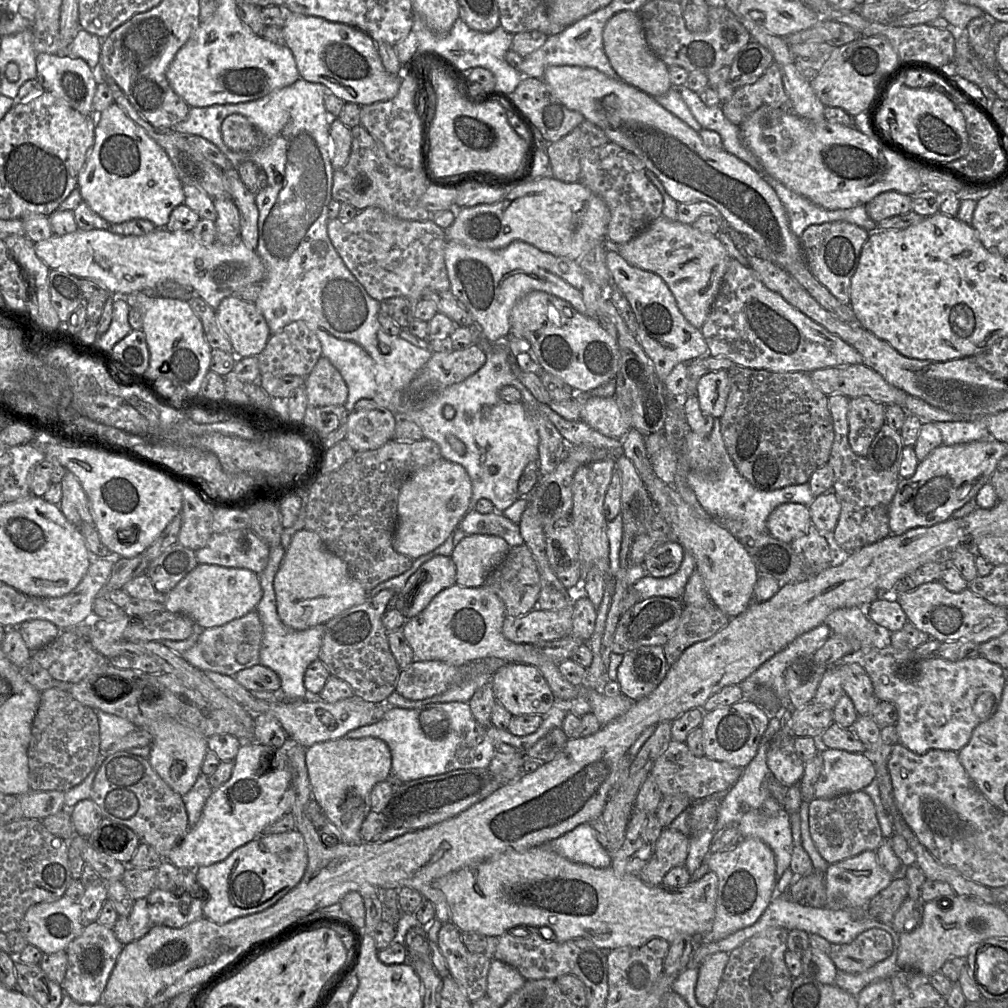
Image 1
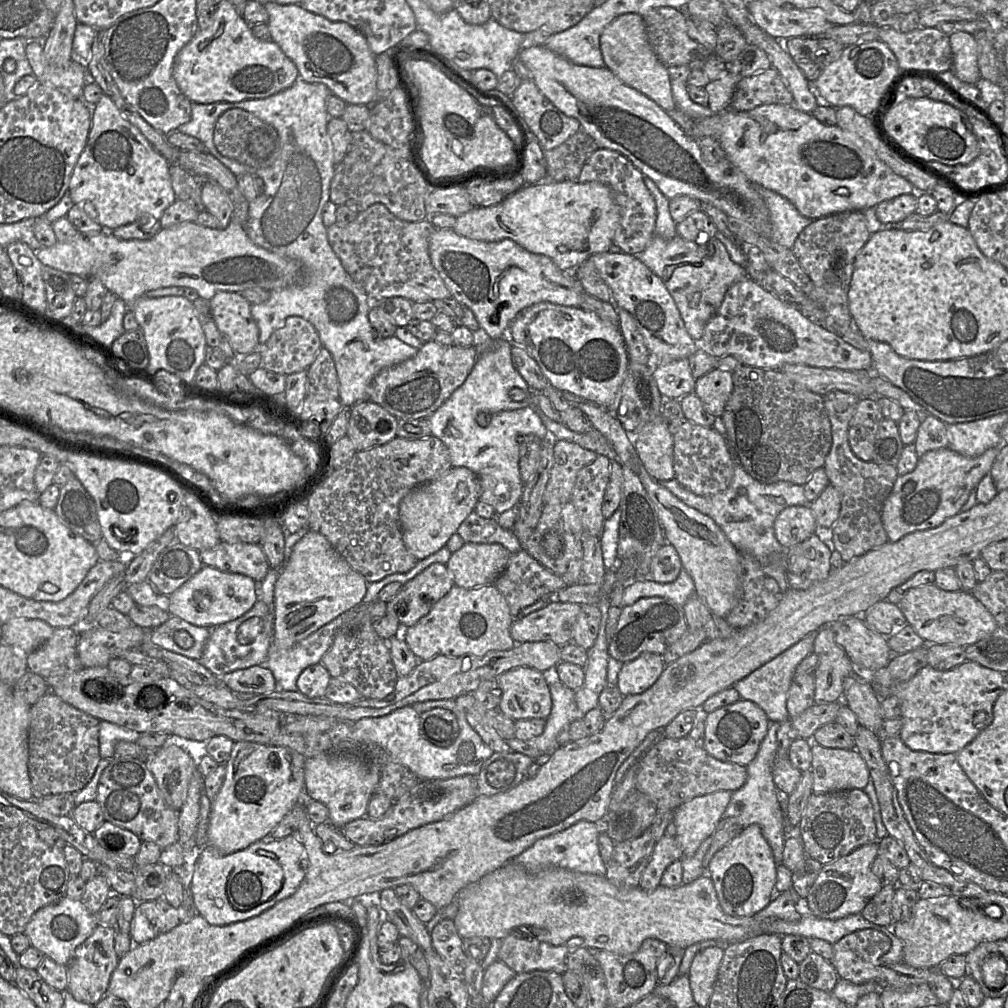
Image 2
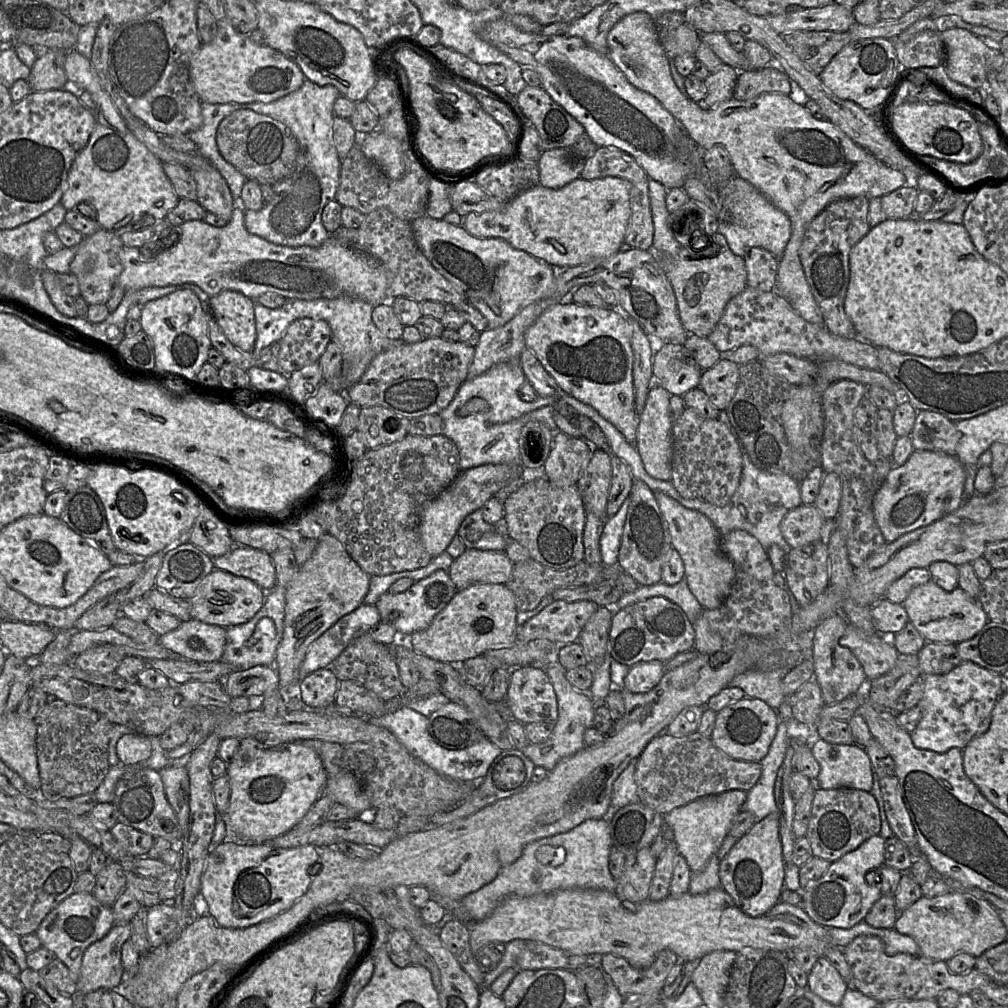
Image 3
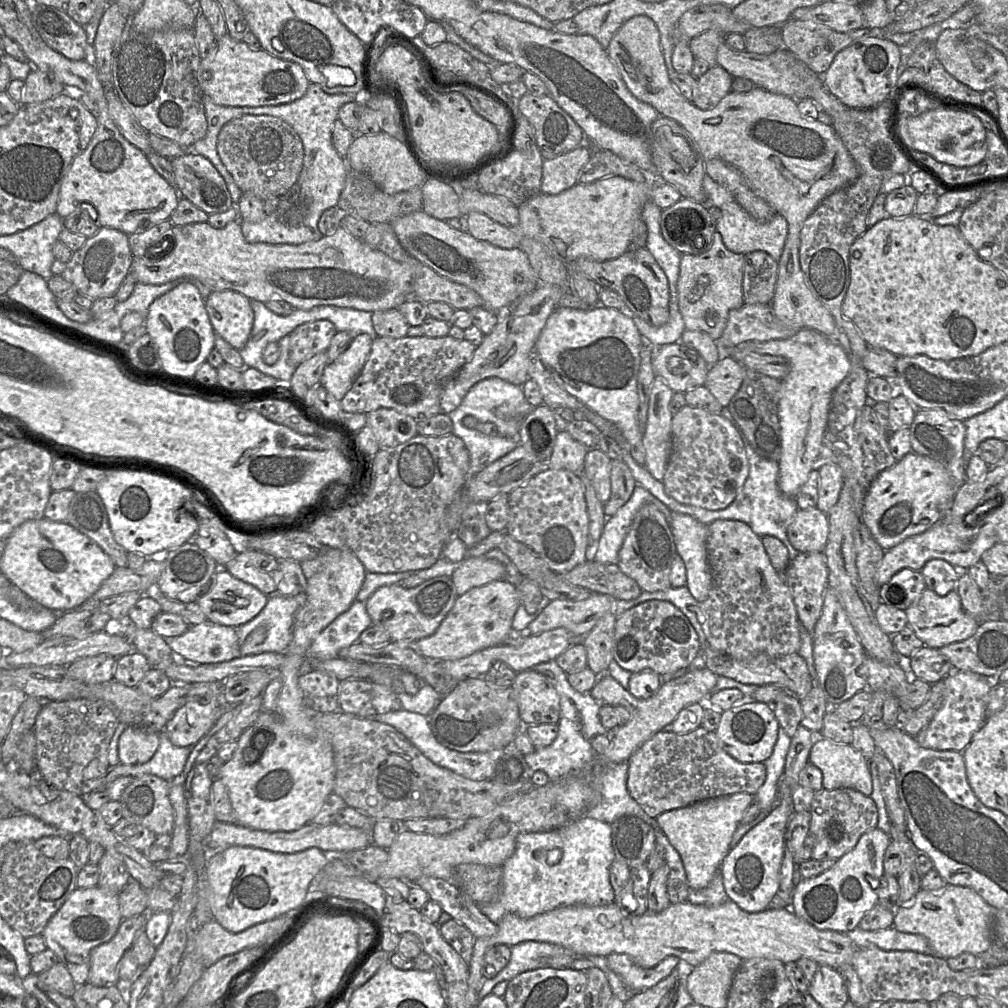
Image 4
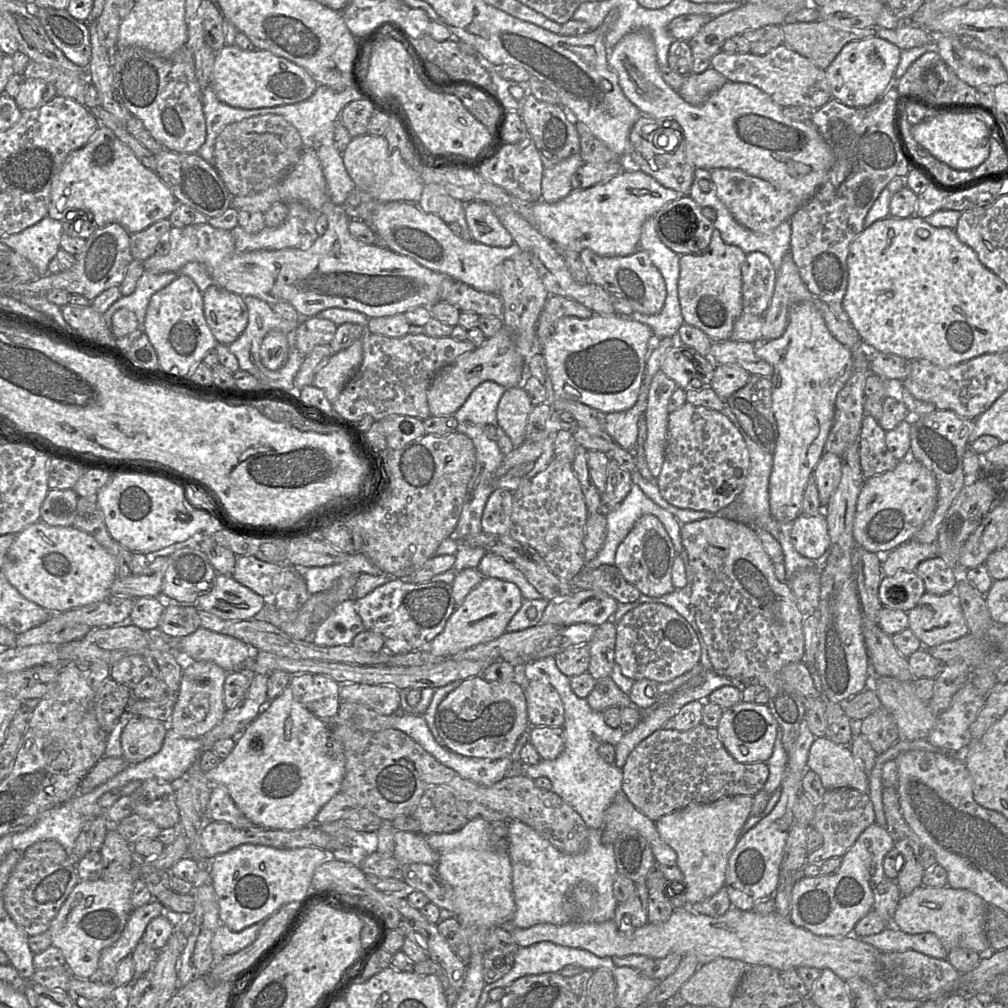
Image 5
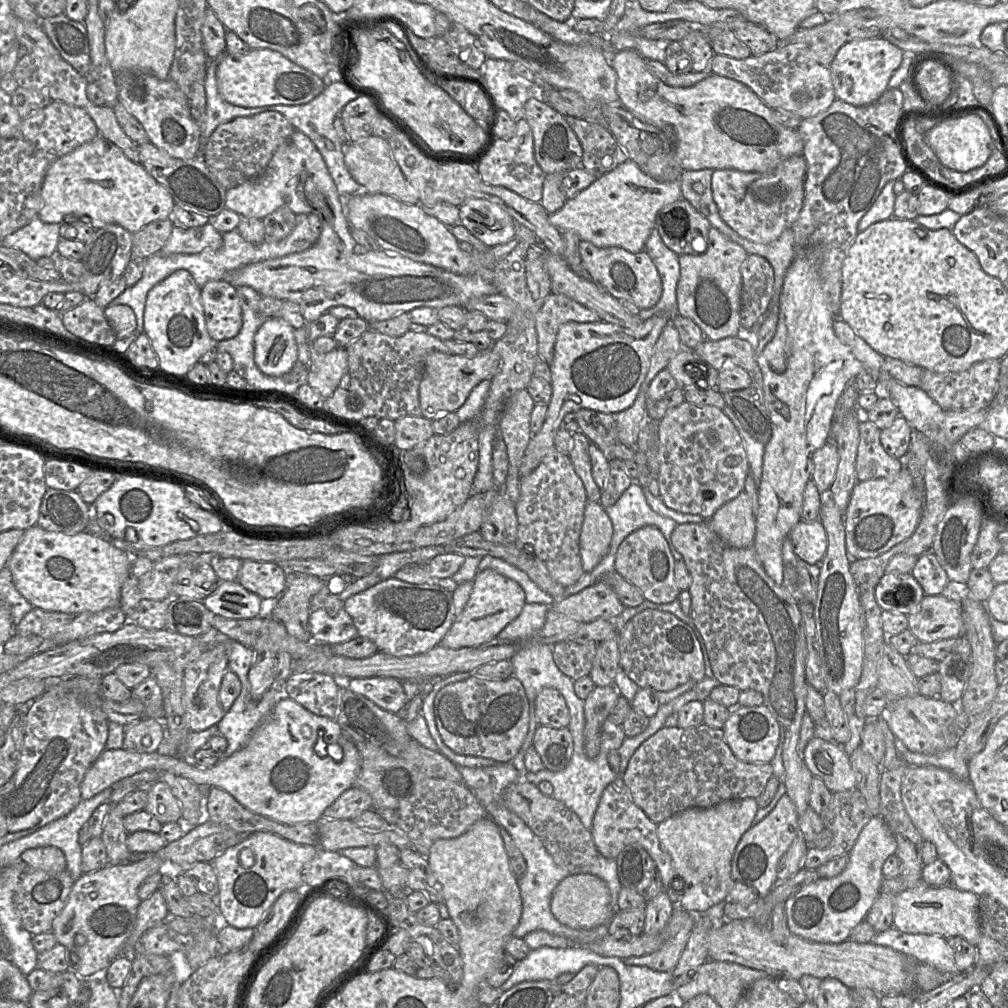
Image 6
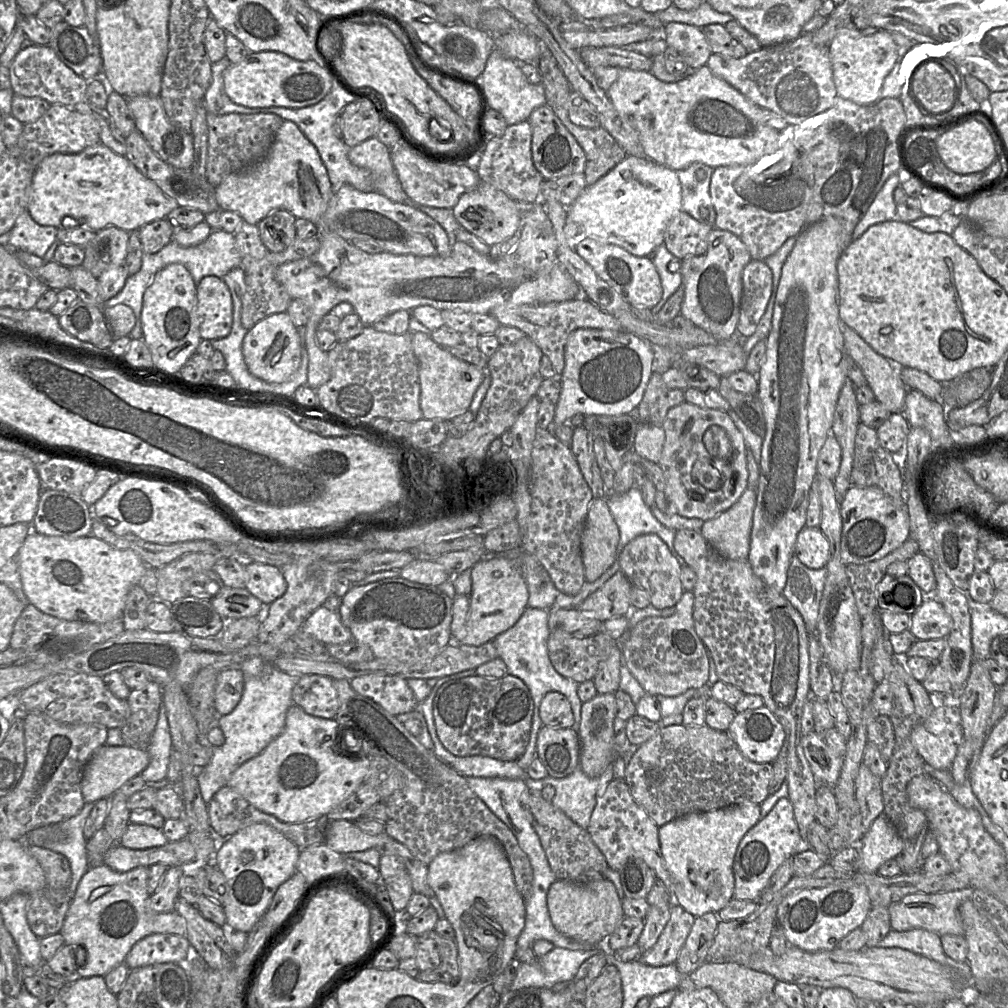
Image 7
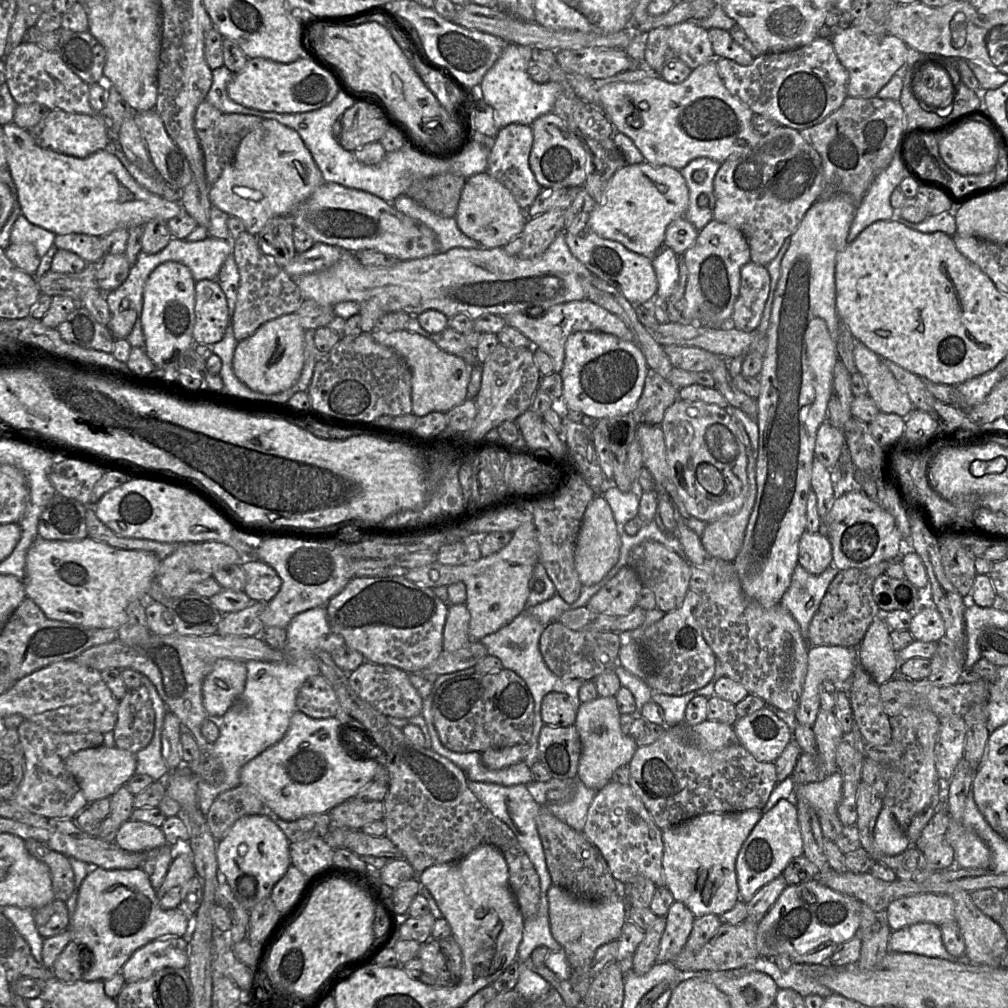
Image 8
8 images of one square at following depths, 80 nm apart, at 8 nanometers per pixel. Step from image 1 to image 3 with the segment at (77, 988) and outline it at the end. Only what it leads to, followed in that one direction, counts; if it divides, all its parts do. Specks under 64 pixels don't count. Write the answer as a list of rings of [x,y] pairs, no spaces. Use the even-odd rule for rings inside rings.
[[[115,924],[105,937],[85,950],[77,982],[78,993],[117,989],[124,974],[121,949],[130,936],[129,924]]]

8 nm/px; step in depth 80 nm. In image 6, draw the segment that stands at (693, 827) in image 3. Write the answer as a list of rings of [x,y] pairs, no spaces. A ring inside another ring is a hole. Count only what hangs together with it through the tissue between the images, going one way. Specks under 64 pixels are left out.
[[[754,798],[726,800],[709,808],[691,807],[678,812],[657,825],[660,847],[672,858],[672,864],[684,880],[684,893],[679,906],[696,916],[724,901],[732,887],[731,861],[742,835],[752,826],[758,811]]]

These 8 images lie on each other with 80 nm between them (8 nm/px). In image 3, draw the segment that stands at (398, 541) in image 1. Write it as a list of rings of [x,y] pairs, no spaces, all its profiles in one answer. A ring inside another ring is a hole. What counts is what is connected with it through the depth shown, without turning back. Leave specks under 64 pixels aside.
[[[486,464],[461,471],[452,484],[435,498],[426,501],[420,512],[420,535],[430,556],[436,557],[446,551],[457,534],[462,521],[503,488],[519,477],[517,468],[507,464]]]

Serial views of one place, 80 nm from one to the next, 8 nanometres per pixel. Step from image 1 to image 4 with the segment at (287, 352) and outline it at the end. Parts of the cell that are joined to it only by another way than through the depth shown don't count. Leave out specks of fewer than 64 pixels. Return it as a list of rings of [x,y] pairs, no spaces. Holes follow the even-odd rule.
[[[315,320],[297,326],[290,334],[290,360],[298,366],[314,355],[326,351],[337,332],[329,320]]]

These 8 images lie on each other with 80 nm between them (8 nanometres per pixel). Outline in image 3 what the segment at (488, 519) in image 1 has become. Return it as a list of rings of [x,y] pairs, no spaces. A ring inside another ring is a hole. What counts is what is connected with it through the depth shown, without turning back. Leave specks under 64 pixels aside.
[[[481,509],[470,513],[461,523],[457,535],[462,539],[466,549],[478,549],[504,552],[508,536],[496,531],[495,525],[487,523]]]

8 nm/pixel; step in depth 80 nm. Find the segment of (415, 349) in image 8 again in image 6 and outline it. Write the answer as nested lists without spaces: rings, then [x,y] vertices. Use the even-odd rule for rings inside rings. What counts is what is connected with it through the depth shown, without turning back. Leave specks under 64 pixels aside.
[[[491,347],[480,351],[474,357],[445,354],[438,351],[428,354],[425,360],[423,376],[419,387],[419,402],[422,416],[426,419],[433,420],[445,413],[456,412],[466,402],[474,387],[476,387],[482,380],[491,381],[499,371],[499,363],[499,356],[492,351]]]

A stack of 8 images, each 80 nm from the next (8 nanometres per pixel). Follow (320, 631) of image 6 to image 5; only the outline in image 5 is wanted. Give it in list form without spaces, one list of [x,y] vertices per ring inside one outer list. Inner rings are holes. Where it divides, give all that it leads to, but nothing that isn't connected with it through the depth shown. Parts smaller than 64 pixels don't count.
[[[348,599],[336,605],[328,617],[314,626],[310,641],[319,646],[349,645],[354,637],[365,630],[362,619],[355,609],[355,600]]]

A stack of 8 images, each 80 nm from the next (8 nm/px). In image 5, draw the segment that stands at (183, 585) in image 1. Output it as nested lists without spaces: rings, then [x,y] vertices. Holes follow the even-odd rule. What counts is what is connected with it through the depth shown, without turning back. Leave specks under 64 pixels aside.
[[[217,574],[212,588],[197,599],[196,605],[222,619],[241,621],[254,618],[265,600],[232,576]]]

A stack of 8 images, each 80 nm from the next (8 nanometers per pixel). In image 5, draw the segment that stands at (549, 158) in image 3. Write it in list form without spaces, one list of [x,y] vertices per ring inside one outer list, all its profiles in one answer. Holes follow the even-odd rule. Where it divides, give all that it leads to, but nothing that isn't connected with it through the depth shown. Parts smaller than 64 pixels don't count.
[[[578,153],[552,167],[544,168],[541,182],[541,200],[553,204],[565,198],[572,191],[572,175],[583,164],[581,155]]]

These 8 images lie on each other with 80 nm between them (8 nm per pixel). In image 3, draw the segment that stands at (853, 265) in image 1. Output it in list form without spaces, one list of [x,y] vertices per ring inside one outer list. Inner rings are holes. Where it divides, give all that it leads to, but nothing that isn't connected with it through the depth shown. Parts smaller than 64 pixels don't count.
[[[857,196],[828,204],[806,227],[799,250],[805,278],[824,317],[824,326],[830,333],[849,339],[858,338],[844,310],[850,280],[849,253],[871,228],[868,223],[869,199]]]

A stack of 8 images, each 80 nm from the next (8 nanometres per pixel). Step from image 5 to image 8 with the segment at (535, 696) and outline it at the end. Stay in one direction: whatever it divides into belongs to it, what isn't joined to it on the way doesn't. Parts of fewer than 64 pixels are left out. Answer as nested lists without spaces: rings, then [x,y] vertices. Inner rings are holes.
[[[559,692],[548,693],[542,700],[541,718],[544,725],[564,728],[575,725],[577,711],[568,695]]]

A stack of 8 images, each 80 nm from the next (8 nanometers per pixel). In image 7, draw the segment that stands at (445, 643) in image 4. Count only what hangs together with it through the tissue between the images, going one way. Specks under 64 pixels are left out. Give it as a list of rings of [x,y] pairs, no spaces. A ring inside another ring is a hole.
[[[501,555],[486,556],[471,568],[472,589],[466,621],[466,635],[460,644],[479,646],[492,641],[512,627],[521,617],[528,602],[527,584],[516,564]]]

